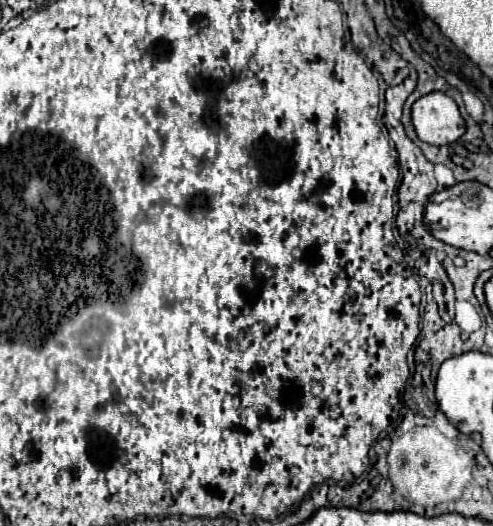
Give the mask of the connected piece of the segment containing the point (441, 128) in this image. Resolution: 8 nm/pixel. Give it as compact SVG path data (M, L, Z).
M431 92L413 104L413 126L419 140L435 146L451 144L465 134L455 100L443 92Z

